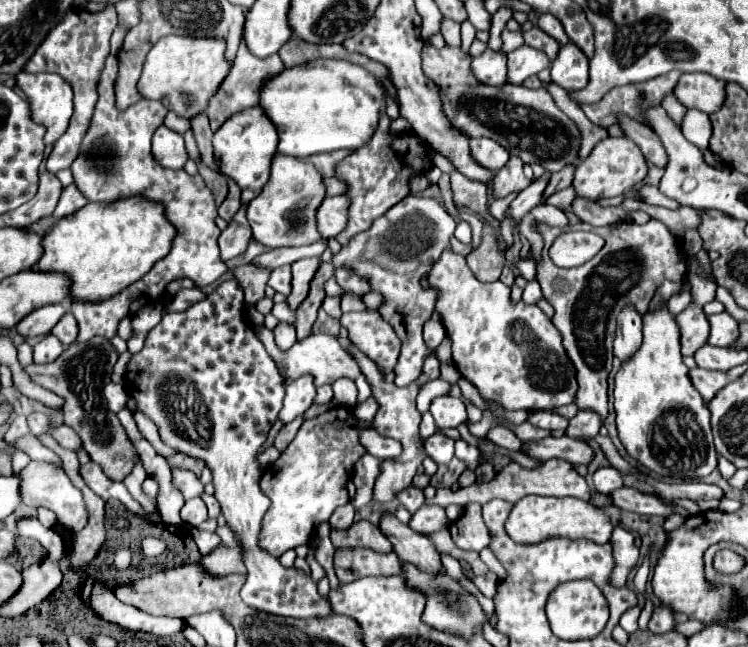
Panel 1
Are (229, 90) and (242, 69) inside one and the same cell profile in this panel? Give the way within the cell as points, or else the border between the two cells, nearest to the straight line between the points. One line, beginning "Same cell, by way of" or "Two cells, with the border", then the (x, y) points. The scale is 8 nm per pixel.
Same cell, by way of (233, 80)

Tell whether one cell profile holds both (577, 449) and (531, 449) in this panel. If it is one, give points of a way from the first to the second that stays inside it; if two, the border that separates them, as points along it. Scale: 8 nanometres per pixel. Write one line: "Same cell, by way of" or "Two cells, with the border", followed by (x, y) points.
Same cell, by way of (572, 443), (553, 449)

